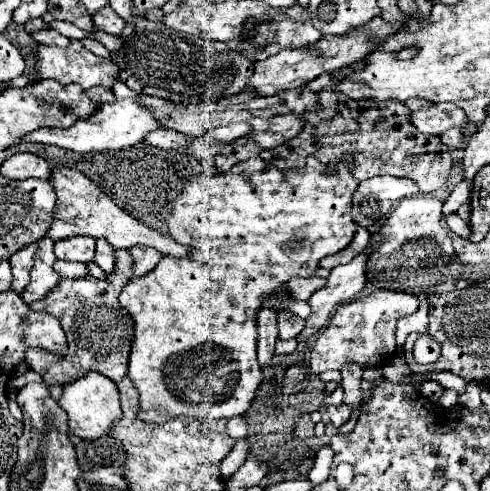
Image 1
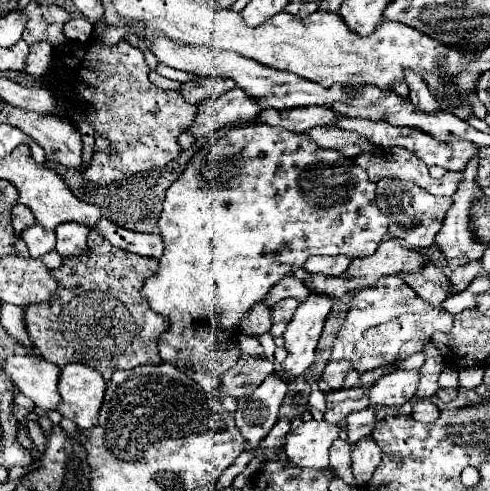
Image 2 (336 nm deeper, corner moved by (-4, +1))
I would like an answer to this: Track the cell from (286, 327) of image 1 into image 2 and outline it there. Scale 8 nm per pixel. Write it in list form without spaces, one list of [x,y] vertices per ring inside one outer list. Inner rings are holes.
[[[286,299],[286,301],[282,301],[282,303],[276,303],[276,305],[270,309],[270,321],[272,321],[270,333],[272,333],[274,339],[276,339],[276,337],[282,337],[282,333],[284,333],[286,325],[290,323],[292,313],[296,311],[296,307],[298,307],[298,301],[296,301],[296,299]]]

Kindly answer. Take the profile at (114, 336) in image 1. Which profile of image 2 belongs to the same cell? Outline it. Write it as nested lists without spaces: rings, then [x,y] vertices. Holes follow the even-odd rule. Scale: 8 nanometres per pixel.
[[[90,231],[88,253],[82,257],[64,257],[62,265],[52,269],[52,277],[60,285],[56,301],[26,307],[26,329],[38,353],[58,367],[66,363],[88,365],[100,371],[106,381],[118,369],[160,363],[158,337],[170,329],[170,321],[154,313],[140,295],[144,281],[156,269],[158,259],[114,249],[96,231]]]

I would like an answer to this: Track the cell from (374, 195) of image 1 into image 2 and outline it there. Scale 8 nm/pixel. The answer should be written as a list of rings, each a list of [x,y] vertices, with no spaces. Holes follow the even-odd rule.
[[[380,179],[376,189],[376,203],[380,211],[390,219],[390,235],[394,239],[404,241],[408,249],[428,249],[434,245],[434,237],[440,231],[444,217],[448,209],[452,207],[450,197],[436,197],[428,193],[426,189],[418,187],[410,181],[398,181],[398,179]]]

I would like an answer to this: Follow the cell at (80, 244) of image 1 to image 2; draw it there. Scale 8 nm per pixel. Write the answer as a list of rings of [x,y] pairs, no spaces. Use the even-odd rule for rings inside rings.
[[[32,225],[28,229],[24,229],[24,233],[20,235],[26,245],[28,245],[28,251],[32,257],[40,257],[44,253],[50,253],[54,251],[56,247],[56,235],[54,231],[46,231],[42,225]]]

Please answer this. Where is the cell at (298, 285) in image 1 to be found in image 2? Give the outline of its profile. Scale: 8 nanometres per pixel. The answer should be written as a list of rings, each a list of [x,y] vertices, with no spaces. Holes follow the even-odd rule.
[[[288,275],[288,277],[284,277],[282,281],[278,281],[278,283],[268,291],[268,297],[264,297],[262,303],[266,303],[268,307],[272,307],[272,305],[276,305],[276,303],[282,301],[282,299],[294,297],[294,299],[298,299],[298,301],[304,301],[308,295],[310,295],[308,287],[306,287],[300,279]]]

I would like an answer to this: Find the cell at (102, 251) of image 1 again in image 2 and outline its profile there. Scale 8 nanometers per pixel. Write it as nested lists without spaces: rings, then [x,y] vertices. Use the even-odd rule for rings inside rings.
[[[64,223],[56,227],[56,251],[64,257],[78,257],[80,253],[88,251],[86,237],[90,229],[80,223]]]

